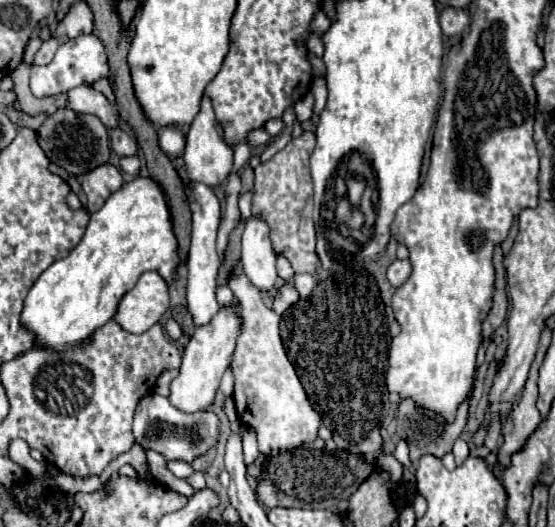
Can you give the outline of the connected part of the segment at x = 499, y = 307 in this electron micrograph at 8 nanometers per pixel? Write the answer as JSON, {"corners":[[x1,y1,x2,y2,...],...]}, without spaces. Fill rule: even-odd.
{"corners":[[495,246,495,252,493,252,493,266,495,266,495,280,497,280,497,286,493,290,493,306,483,322,483,346,479,350,479,360,477,364,483,362,483,354,485,354,485,348,487,348,487,342,489,342,489,336,493,334,495,328,499,328,507,316,507,294,505,294,505,266,503,266,503,252,501,252,501,246]]}

